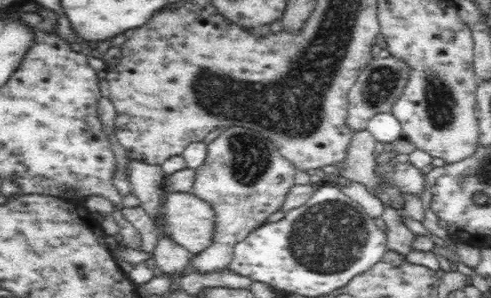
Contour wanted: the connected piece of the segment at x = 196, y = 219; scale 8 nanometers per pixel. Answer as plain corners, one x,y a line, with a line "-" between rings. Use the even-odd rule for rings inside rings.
170,192
160,206
159,212
154,217
155,226
159,229
159,235
171,237
177,245
181,245
190,253
197,254
213,242
213,232
215,226
215,213
213,207
205,200
191,193

